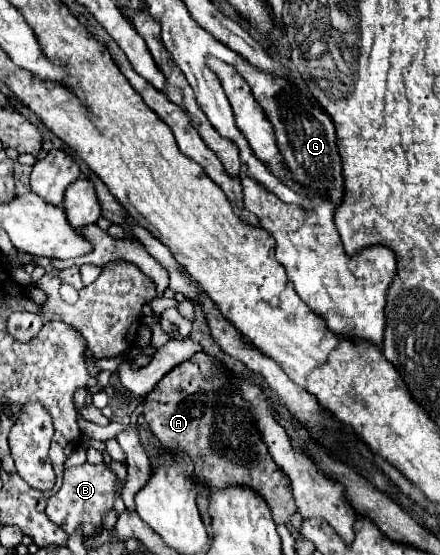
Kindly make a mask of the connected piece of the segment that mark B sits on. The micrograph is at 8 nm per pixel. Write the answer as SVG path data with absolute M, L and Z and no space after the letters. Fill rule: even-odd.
M83 463L83 465L71 467L65 471L61 489L47 501L45 513L67 535L81 533L81 535L89 537L103 527L103 517L107 515L107 511L113 509L115 497L121 495L123 485L125 485L125 479L119 481L117 475L105 467L105 463L99 463L99 465Z

